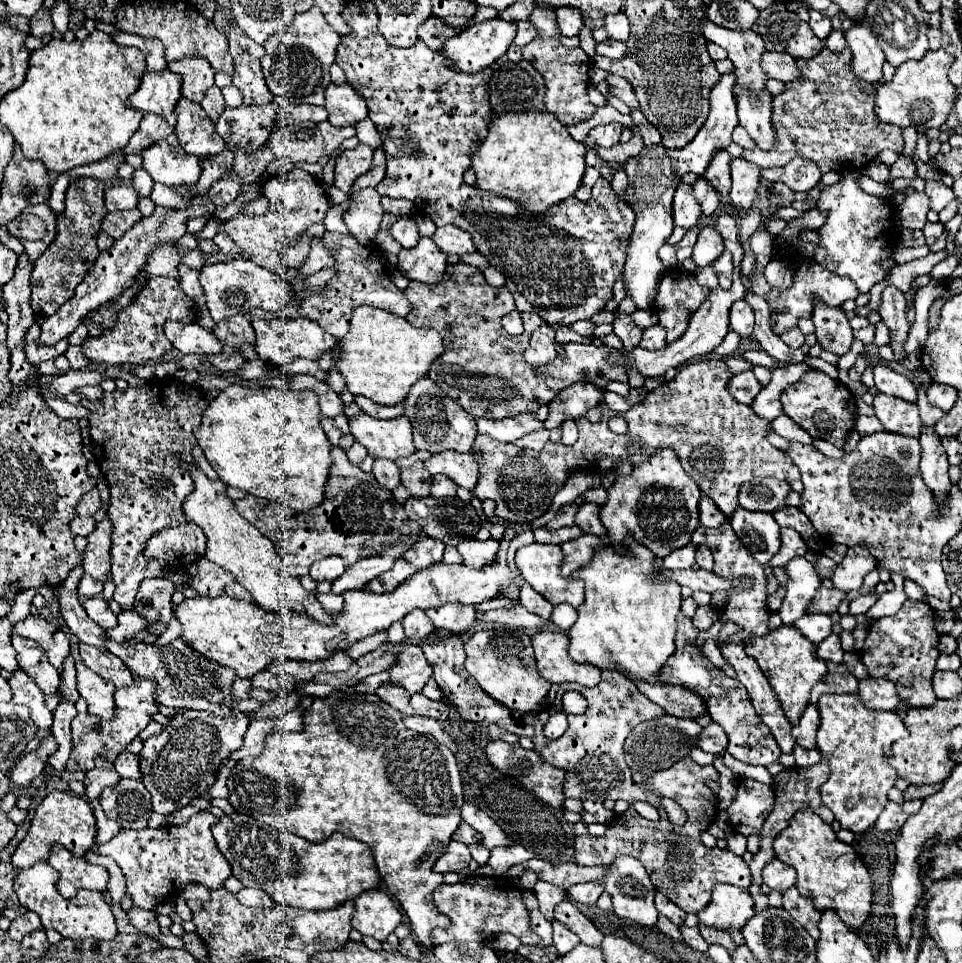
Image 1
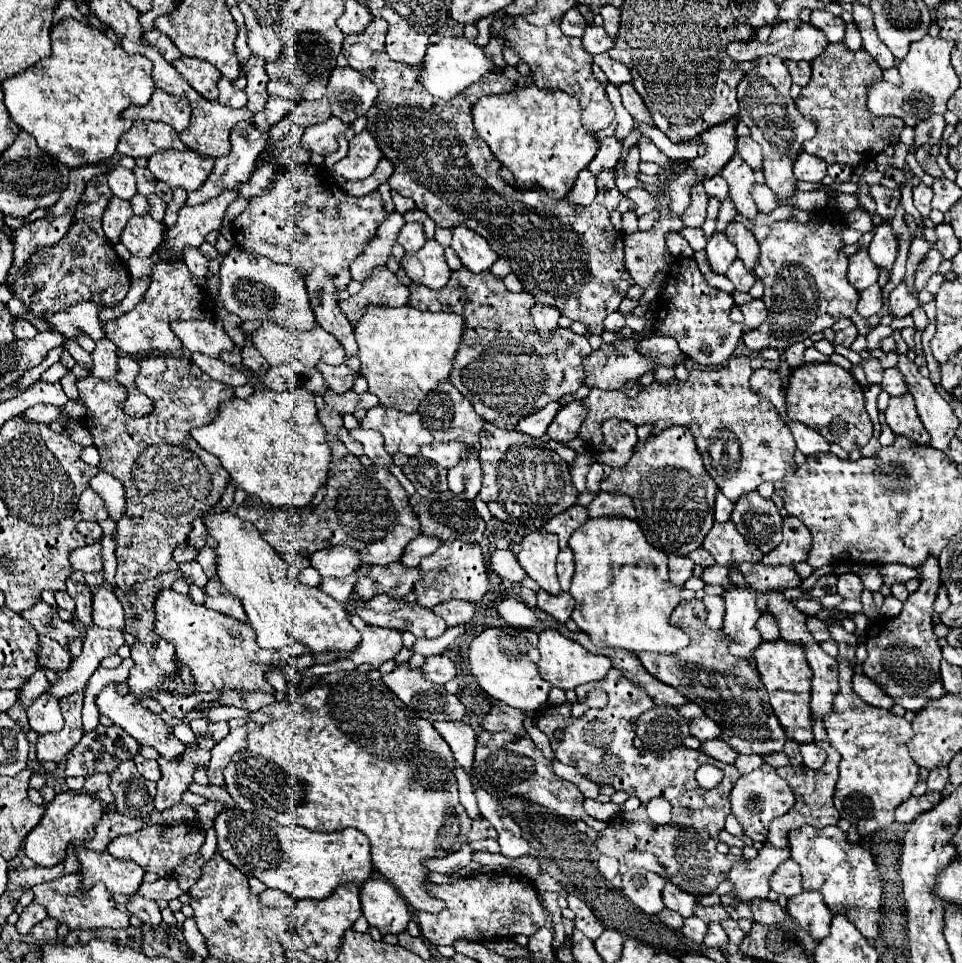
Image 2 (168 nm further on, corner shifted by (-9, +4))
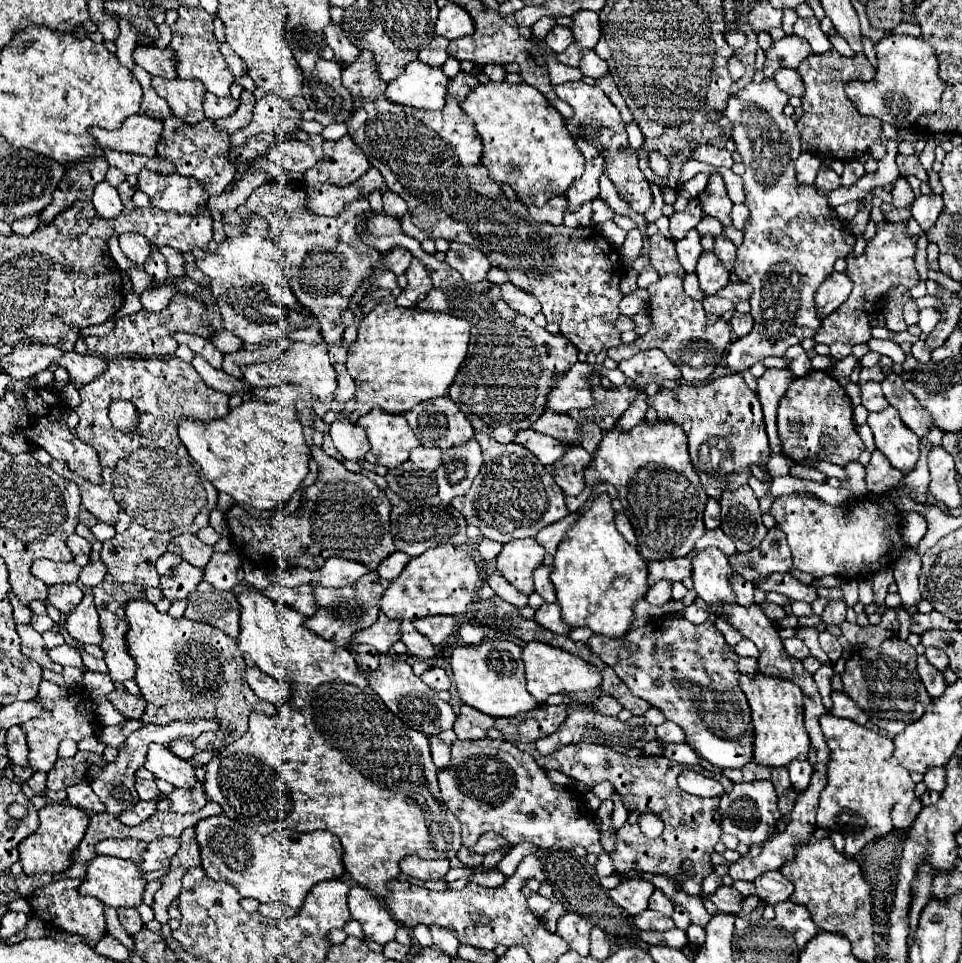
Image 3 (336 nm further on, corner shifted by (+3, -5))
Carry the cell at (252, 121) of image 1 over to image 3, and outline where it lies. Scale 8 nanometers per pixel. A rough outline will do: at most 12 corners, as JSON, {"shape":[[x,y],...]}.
{"shape":[[284,96],[256,100],[252,122],[230,136],[244,146],[250,136],[296,132],[302,116]]}

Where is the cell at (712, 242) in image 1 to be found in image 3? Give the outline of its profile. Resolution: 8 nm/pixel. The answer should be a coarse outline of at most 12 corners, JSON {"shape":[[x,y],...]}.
{"shape":[[702,252],[696,274],[712,296],[724,288],[730,272],[714,252]]}

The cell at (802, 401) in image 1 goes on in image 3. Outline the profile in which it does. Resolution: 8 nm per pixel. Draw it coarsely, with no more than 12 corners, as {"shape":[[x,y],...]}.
{"shape":[[822,370],[790,382],[778,434],[794,462],[844,466],[864,442]]}

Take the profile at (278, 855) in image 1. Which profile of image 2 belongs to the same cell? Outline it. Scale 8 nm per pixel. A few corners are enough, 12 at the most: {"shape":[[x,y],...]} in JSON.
{"shape":[[238,807],[218,853],[294,899],[370,879],[356,829],[282,827]]}

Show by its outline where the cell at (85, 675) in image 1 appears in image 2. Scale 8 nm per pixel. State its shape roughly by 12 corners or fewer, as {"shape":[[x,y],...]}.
{"shape":[[116,685],[96,705],[140,745],[156,747],[168,761],[180,759],[184,743],[136,695]]}

